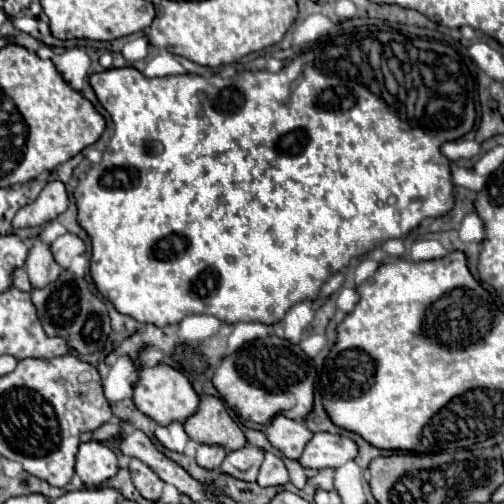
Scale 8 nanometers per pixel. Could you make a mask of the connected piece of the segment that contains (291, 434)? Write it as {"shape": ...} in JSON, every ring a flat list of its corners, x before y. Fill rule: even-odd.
{"shape":[[276,415,274,421,264,429,270,443,280,449,288,459,300,459,308,439,312,439,312,431,302,423,288,419,284,415]]}

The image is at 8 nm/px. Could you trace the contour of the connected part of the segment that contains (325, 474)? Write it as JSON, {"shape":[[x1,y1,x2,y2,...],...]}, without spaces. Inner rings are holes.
{"shape":[[322,469,318,471,316,477,310,479,310,483,316,487,316,489,324,489,324,491,332,491,332,479,334,479,334,469]]}

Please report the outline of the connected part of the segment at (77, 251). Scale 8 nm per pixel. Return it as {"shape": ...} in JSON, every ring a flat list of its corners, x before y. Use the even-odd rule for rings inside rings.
{"shape":[[66,233,62,237,58,237,54,243,52,243,52,253,54,253,54,259,64,267,68,269,72,259,82,255,86,251,86,245,84,241,78,237,78,235,72,235,72,233]]}

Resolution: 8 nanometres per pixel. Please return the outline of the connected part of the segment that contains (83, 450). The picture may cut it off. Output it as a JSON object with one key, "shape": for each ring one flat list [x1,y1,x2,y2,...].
{"shape":[[88,441,80,443,74,469,86,485,102,485,106,479,116,475,118,461,110,447,98,441]]}

